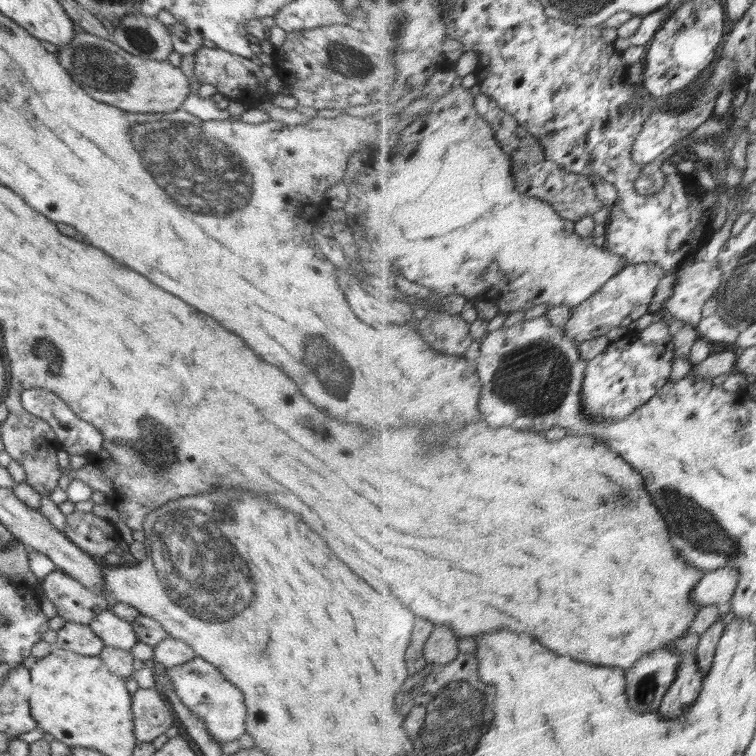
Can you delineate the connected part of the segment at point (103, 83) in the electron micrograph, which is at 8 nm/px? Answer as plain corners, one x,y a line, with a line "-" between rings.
82,30
74,32
74,39
68,45
62,45
57,52
60,64
73,76
73,81
82,87
82,90
92,98
105,102
109,106
116,106
120,110
134,114
157,114
175,112
182,109
182,103
190,94
190,82
182,73
180,67
172,65
168,60
150,60
140,55
134,56
122,48
115,46
108,40
102,40

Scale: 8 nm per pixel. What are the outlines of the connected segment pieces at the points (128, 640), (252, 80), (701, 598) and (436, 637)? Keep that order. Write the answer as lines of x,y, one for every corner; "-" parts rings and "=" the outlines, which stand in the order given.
109,610
96,614
89,627
104,645
130,651
139,641
131,624
=
202,46
195,52
194,72
197,80
202,84
212,84
217,92
228,99
239,101
245,108
270,101
272,92
267,89
267,78
258,64
252,59
220,48
206,48
=
723,567
710,571
692,593
692,599
703,606
718,604
729,607
738,591
740,581
741,572
738,569
=
435,625
425,644
425,659
429,664
448,665
462,653
458,649
459,636
450,625

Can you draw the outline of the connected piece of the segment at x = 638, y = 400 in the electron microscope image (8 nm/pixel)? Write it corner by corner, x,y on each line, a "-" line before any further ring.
656,320
649,327
638,332
631,332
629,335
630,342
625,346
623,336
620,342
614,341
614,344
600,356
589,361
587,380
583,388
583,413
595,423
624,420
651,401
671,380
670,376
672,376
672,368
676,360
676,344
666,321

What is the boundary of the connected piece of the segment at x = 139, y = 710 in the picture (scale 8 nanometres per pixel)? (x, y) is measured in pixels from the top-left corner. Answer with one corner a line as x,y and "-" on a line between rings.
138,687
131,695
134,738
137,743
152,743
157,737
166,734
170,726
177,724
166,703
156,689

